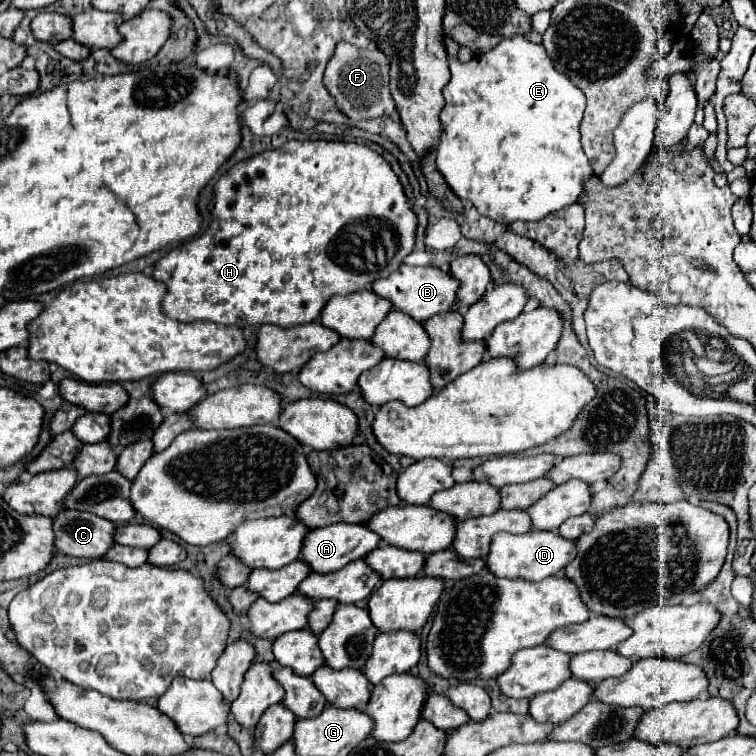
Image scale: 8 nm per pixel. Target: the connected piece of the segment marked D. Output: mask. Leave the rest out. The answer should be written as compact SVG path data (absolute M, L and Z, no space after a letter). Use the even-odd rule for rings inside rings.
M530 530L526 534L494 534L490 542L490 552L484 558L488 570L498 578L510 578L510 580L530 580L538 582L546 576L556 576L562 572L562 568L574 560L576 548L572 540L562 540L558 532L544 532L544 530Z

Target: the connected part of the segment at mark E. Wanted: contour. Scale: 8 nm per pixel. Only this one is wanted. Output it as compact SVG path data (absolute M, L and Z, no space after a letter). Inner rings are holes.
M516 34L514 38L502 40L490 52L474 56L470 62L452 60L450 62L450 72L452 72L452 80L448 82L448 86L444 90L446 106L440 112L440 122L442 122L444 134L442 134L442 140L438 144L436 166L438 166L440 174L444 176L446 184L452 188L452 192L458 198L468 200L478 210L478 214L488 216L488 218L492 218L492 220L496 220L500 224L512 224L516 220L536 222L536 220L542 220L544 216L548 216L550 212L556 212L560 208L564 208L564 206L574 204L578 200L580 192L582 192L582 182L592 174L592 168L590 168L590 164L586 160L586 154L584 154L582 146L580 146L580 132L578 132L578 126L580 126L580 120L582 120L582 114L584 114L584 106L586 106L586 96L582 94L580 88L574 86L574 82L568 76L562 76L554 68L554 64L548 58L544 46L532 44L530 40L524 38L524 35Z

